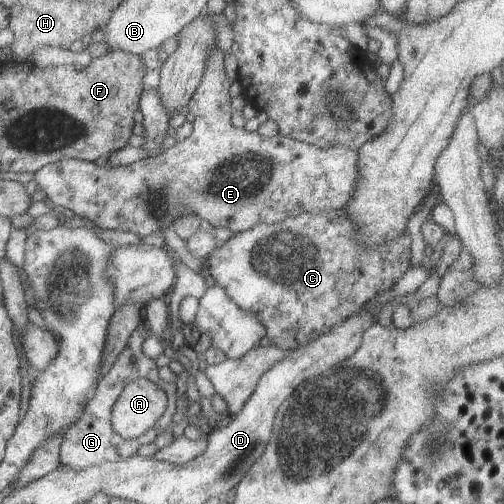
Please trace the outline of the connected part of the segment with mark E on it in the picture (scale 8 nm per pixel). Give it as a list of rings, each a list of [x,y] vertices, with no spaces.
[[[214,46],[206,60],[200,86],[187,104],[194,120],[188,126],[187,136],[178,140],[175,146],[163,150],[158,156],[115,167],[103,167],[82,159],[48,162],[35,172],[33,180],[46,192],[47,200],[54,208],[68,208],[100,228],[134,232],[141,238],[164,232],[176,218],[188,212],[196,212],[215,228],[226,227],[235,235],[259,223],[282,222],[282,219],[298,216],[303,211],[320,214],[344,209],[358,186],[357,151],[348,147],[320,149],[280,134],[264,138],[256,131],[235,127],[230,121],[233,109],[228,89],[231,84],[224,70],[224,53],[220,47]]]

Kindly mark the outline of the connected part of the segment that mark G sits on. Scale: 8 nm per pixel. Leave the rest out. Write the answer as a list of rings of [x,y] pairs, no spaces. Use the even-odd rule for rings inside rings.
[[[143,320],[136,326],[136,330],[128,337],[126,348],[124,348],[122,354],[116,358],[114,366],[110,367],[110,370],[104,374],[104,378],[98,383],[96,392],[93,393],[93,397],[86,405],[84,414],[82,414],[76,424],[73,424],[67,430],[67,434],[64,434],[64,440],[60,447],[60,463],[62,466],[82,470],[99,463],[122,462],[136,455],[140,446],[150,444],[150,442],[154,441],[158,433],[172,425],[172,418],[174,418],[174,414],[176,414],[179,399],[176,395],[176,383],[165,382],[161,379],[158,375],[159,368],[156,365],[156,359],[150,358],[143,353],[143,344],[146,338],[150,336],[148,332],[150,329],[147,329],[147,327],[148,325],[146,325]],[[138,379],[148,379],[160,386],[167,394],[168,404],[166,412],[158,418],[152,428],[146,430],[146,432],[138,438],[126,439],[114,432],[111,423],[111,412],[114,402],[118,400],[118,396],[123,388],[133,380]]]

